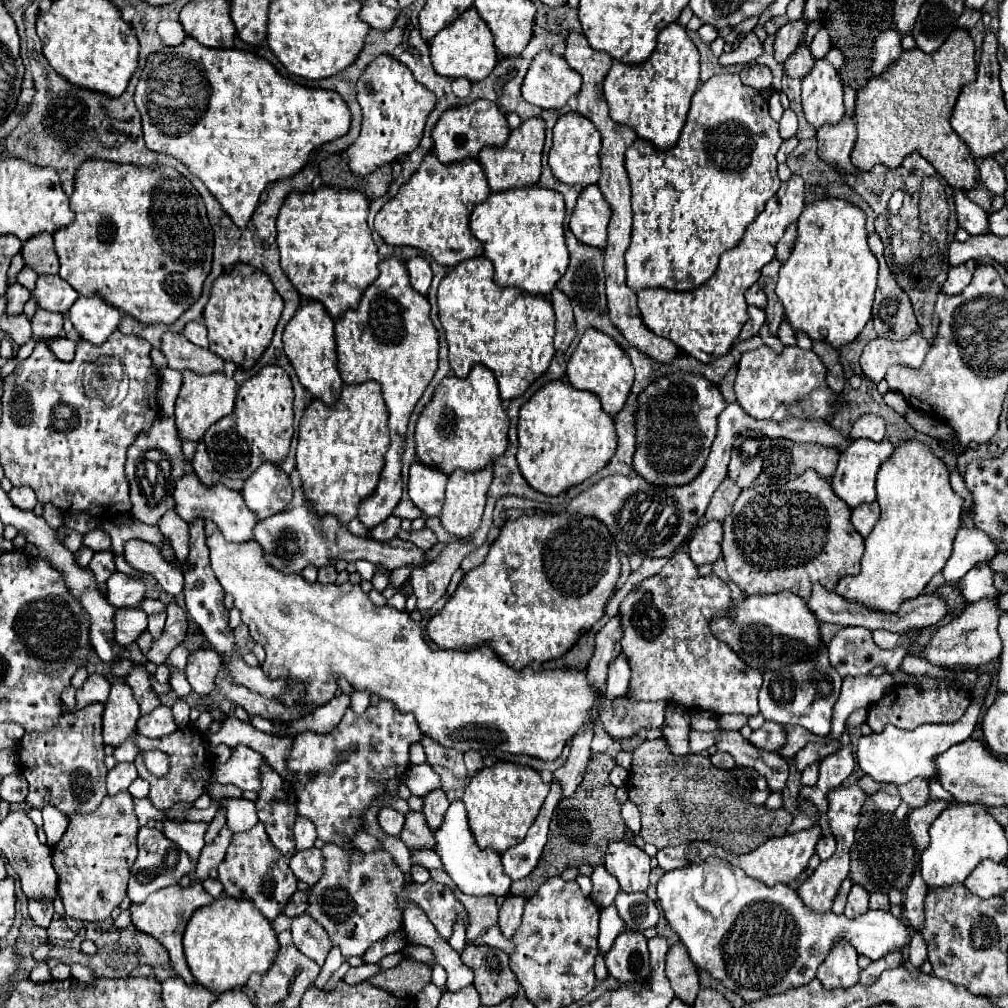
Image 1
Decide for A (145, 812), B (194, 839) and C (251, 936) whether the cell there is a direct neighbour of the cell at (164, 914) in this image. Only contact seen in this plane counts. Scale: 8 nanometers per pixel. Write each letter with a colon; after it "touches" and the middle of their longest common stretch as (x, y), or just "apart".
A: apart
B: apart
C: touches (182, 940)

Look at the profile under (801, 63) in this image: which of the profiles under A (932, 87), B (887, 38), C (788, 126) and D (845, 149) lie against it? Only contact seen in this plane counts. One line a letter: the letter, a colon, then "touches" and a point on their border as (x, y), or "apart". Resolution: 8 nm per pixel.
A: apart
B: apart
C: apart
D: apart

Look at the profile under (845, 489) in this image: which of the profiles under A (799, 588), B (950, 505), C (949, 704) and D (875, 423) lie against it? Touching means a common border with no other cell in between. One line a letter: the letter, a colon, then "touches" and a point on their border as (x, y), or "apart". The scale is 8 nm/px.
A: touches (838, 496)
B: touches (878, 470)
C: apart
D: touches (868, 439)

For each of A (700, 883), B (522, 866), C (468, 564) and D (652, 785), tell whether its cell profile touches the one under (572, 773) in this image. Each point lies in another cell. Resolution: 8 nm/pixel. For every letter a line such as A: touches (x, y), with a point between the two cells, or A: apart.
A: apart
B: touches (561, 785)
C: apart
D: apart

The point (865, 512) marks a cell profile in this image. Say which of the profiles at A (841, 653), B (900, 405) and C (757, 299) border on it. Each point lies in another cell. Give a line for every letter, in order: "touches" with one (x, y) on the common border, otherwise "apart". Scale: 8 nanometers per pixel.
A: apart
B: apart
C: apart

